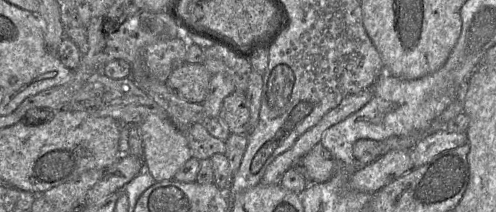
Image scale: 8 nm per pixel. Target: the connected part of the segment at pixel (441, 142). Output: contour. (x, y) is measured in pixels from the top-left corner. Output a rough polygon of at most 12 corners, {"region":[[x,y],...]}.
{"region":[[446,128],[420,139],[410,151],[421,167],[440,153],[462,146],[466,133]]}

